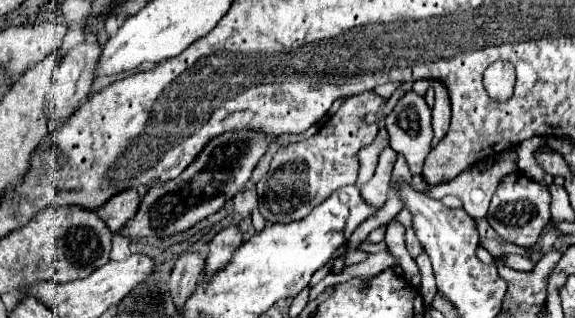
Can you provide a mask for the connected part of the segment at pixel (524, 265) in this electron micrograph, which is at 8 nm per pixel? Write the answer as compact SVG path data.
M504 255L504 263L516 271L534 271L534 263L522 255Z

